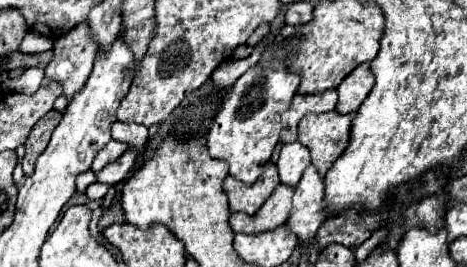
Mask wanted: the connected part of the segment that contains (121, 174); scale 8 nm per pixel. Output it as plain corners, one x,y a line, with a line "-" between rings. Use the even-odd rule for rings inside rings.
125,151
117,161
113,161
113,163
109,163
109,165
105,165
105,167
101,169
101,173
97,173
95,177
97,177
97,181
99,181
99,183
117,185
119,181
127,179
129,171
133,169
133,161
135,161
133,151

